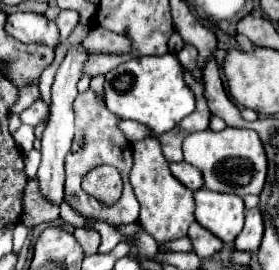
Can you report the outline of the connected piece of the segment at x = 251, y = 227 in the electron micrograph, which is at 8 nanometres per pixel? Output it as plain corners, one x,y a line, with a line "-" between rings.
251,208
245,212
245,226
235,240
235,248
257,252
261,246
261,238
263,238
263,216
259,208

